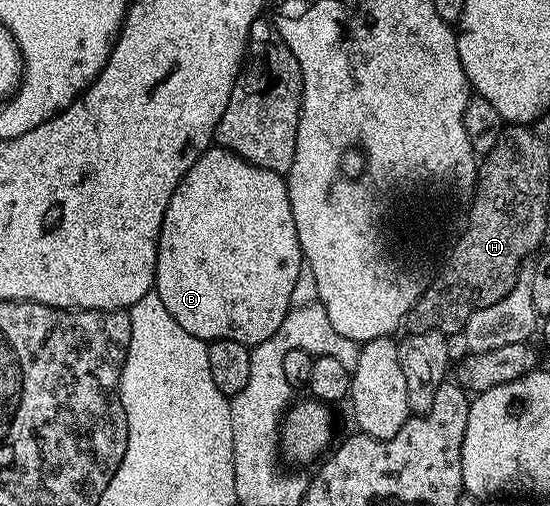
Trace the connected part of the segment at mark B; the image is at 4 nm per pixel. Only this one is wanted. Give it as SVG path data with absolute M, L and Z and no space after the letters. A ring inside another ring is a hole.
M213 145L207 151L201 153L198 161L190 165L186 177L174 189L174 197L170 197L170 205L166 205L166 213L162 217L162 229L158 237L158 257L156 258L156 285L154 293L162 297L162 305L170 312L170 317L186 329L194 337L205 341L214 339L229 339L245 343L249 349L258 346L266 337L274 337L278 333L278 325L287 317L293 306L290 301L290 293L293 292L294 281L298 278L298 271L304 264L304 254L298 241L298 229L294 225L294 209L290 209L290 197L288 196L288 184L285 176L278 171L267 171L242 157L238 157L233 151L228 151L219 145Z

